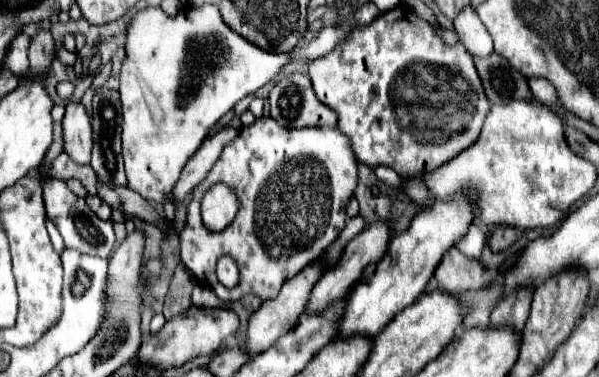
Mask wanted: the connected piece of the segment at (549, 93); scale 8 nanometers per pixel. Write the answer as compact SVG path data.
M531 77L527 83L529 83L529 89L531 89L531 93L533 93L533 97L535 97L535 99L539 99L539 101L543 101L543 103L547 103L547 105L551 105L551 103L561 105L561 103L559 103L559 99L557 99L555 87L553 87L547 79Z

